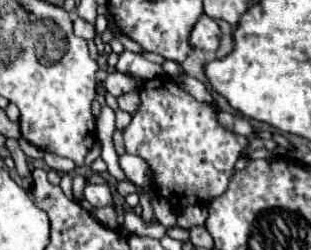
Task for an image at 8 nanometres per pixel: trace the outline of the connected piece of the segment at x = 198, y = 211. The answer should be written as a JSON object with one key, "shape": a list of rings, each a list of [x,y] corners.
{"shape":[[[193,205],[193,207],[185,207],[185,211],[179,213],[177,217],[177,225],[183,229],[191,229],[197,225],[203,225],[207,221],[207,207],[203,205]]]}

